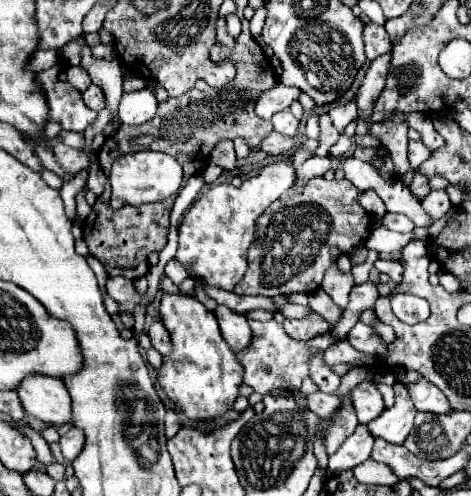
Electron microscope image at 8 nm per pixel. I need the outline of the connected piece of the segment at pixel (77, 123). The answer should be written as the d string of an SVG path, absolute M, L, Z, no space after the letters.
M60 61L52 69L38 73L38 83L42 85L48 107L50 107L50 121L60 121L66 131L86 131L98 113L88 109L76 89L66 83L66 63Z

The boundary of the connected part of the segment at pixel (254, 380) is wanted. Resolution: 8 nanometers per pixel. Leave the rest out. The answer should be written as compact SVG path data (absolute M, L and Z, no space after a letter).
M250 319L250 327L252 327L252 345L248 351L238 353L238 359L244 365L244 383L250 385L256 393L270 393L274 389L300 389L302 379L308 377L308 363L310 357L314 357L314 353L324 353L332 343L336 343L338 339L332 335L332 327L324 333L318 335L310 341L296 341L292 339L284 327L276 321L254 321Z

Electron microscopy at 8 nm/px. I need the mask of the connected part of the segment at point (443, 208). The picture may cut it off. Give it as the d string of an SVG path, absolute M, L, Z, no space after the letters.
M432 191L430 197L424 199L422 207L424 207L426 213L430 213L430 215L434 217L434 221L436 221L436 219L440 219L440 217L452 207L452 203L450 203L446 191Z

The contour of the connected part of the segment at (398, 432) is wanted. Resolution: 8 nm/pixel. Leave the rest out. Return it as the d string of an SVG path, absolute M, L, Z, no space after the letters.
M394 383L394 405L390 409L384 409L380 417L368 423L368 429L374 437L382 437L388 443L402 445L408 437L412 425L414 425L414 403L410 401L410 395L402 383Z

